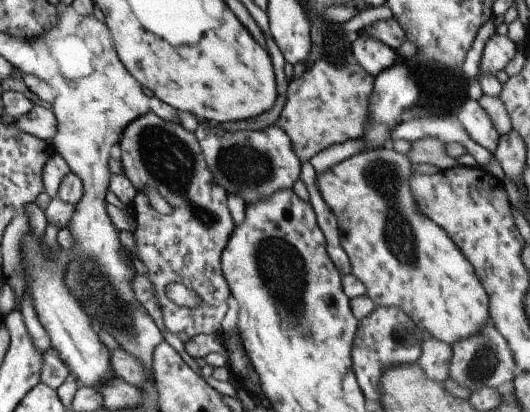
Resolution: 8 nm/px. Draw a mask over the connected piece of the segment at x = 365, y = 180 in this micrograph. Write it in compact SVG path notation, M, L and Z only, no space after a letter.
M388 145L377 150L365 149L342 160L331 170L316 174L316 185L325 204L337 214L337 218L359 216L359 220L343 218L340 244L349 256L351 273L361 280L366 295L377 307L397 306L411 316L420 332L427 330L437 340L452 345L477 334L491 321L489 296L481 286L475 269L447 232L431 218L427 218L415 204L409 186L409 178L415 169L407 154L401 154Z

